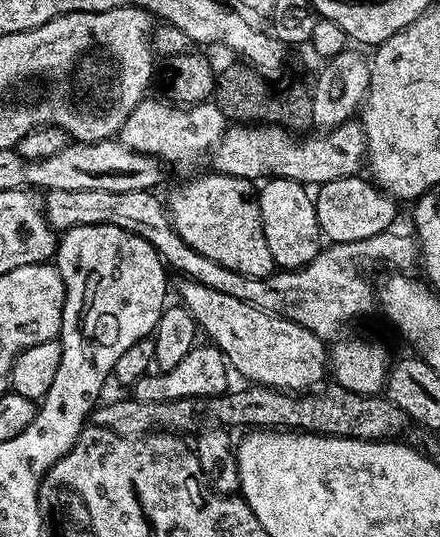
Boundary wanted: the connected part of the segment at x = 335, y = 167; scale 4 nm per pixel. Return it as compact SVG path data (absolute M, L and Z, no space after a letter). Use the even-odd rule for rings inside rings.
M357 119L348 120L325 134L318 134L322 136L310 135L295 134L278 124L238 122L227 127L218 145L209 153L209 167L225 176L244 178L251 182L263 178L281 178L307 186L336 182L336 178L357 176L363 171L367 163L366 135Z

